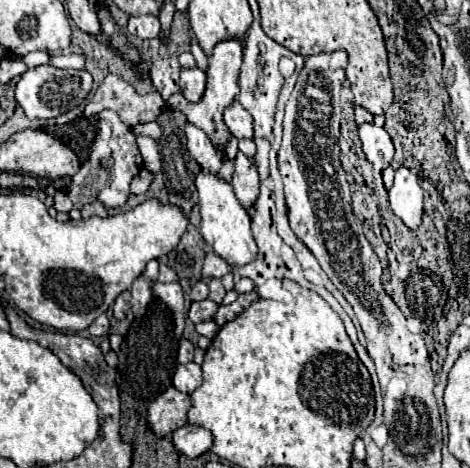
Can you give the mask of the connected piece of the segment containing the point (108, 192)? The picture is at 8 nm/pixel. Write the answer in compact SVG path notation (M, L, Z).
M104 110L98 120L98 136L92 144L90 158L82 164L80 172L72 178L68 186L68 196L74 208L82 208L94 200L102 202L106 208L120 208L130 196L130 180L142 170L142 156L136 146L136 136L132 130L118 118L116 112Z

